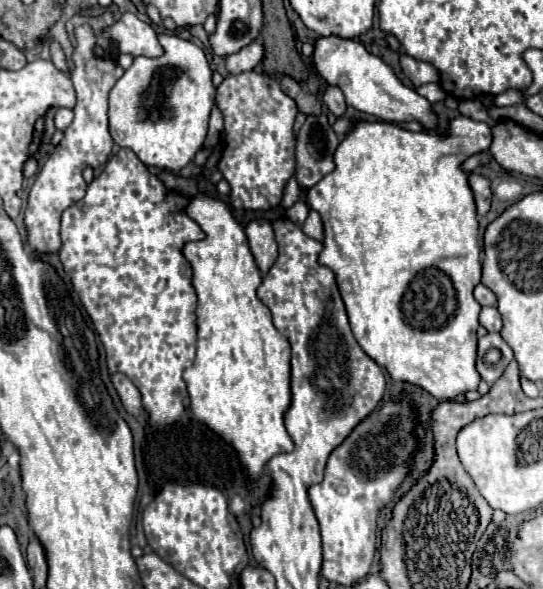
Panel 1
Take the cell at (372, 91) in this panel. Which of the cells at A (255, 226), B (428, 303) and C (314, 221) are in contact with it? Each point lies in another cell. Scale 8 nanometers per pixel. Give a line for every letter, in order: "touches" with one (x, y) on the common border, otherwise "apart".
A: apart
B: touches (388, 121)
C: apart

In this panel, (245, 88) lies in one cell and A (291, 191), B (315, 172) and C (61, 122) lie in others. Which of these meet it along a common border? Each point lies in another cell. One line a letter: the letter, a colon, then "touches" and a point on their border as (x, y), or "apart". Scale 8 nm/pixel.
A: touches (284, 188)
B: touches (295, 155)
C: apart

